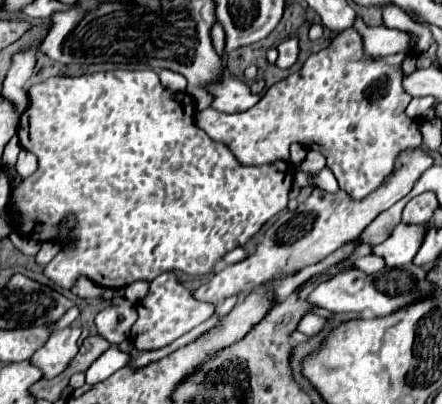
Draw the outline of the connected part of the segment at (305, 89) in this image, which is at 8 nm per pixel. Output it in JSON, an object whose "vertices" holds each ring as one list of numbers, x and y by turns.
{"vertices":[[345,30,343,34,335,36,325,50,311,54,297,72,269,86,267,92,261,96,259,104,255,104,253,108,241,114,225,114,209,107,197,113,196,125,203,128,209,134,209,138,227,144,235,158,247,166,289,162,290,146,293,142,299,142,317,152,321,150,325,152,327,168,335,174,339,188,347,192,353,200,361,200,363,196,379,188,379,184,383,184,387,176,391,176,391,168,395,166,395,156,399,156,399,152,423,146,423,120,413,120,405,114,411,96,401,86,399,68,403,58,405,54,371,58,363,52,361,36,357,34,357,30]]}

